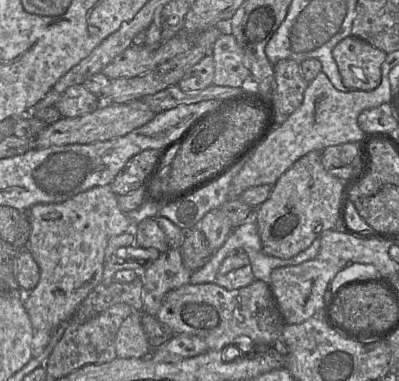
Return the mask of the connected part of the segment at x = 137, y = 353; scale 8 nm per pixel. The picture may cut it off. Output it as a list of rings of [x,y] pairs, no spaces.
[[[133,311],[121,324],[115,340],[118,358],[144,358],[150,345],[141,325],[141,312]]]

